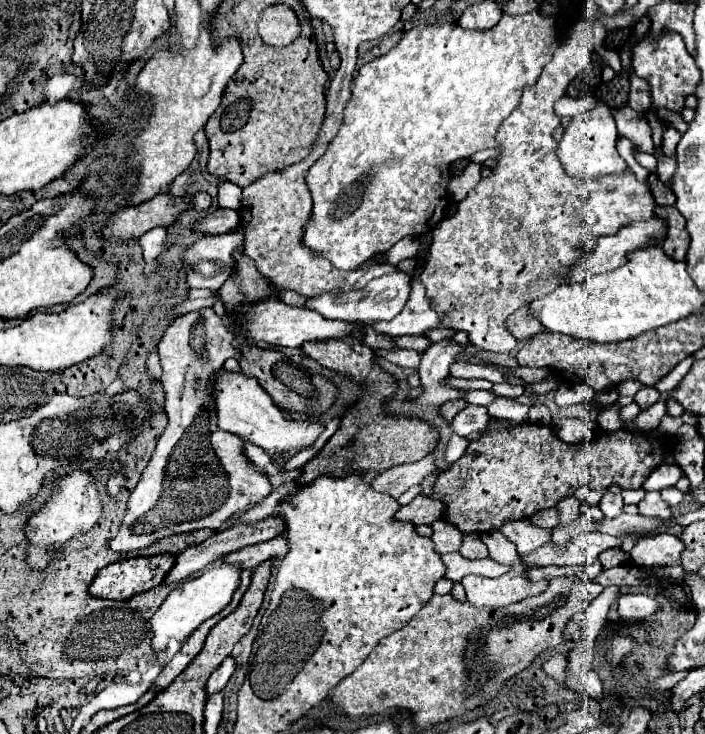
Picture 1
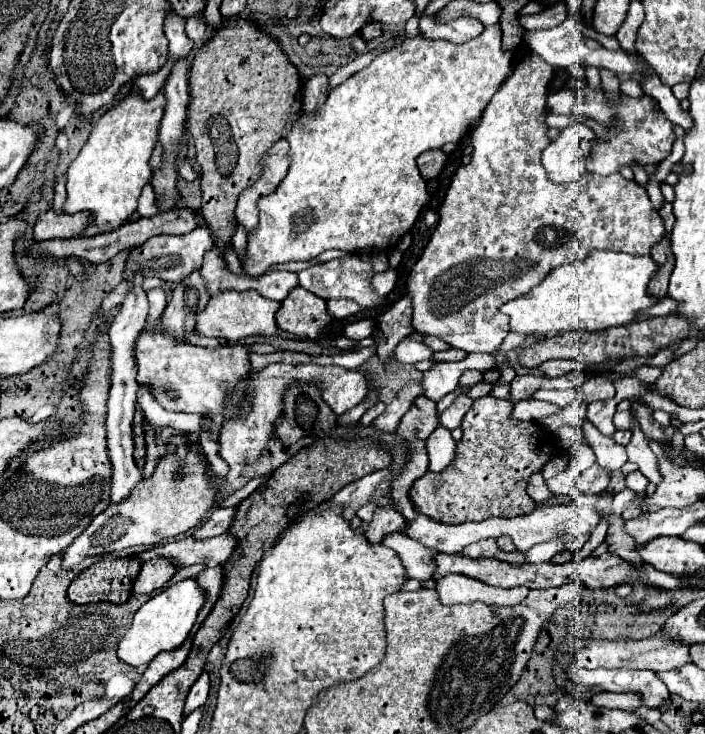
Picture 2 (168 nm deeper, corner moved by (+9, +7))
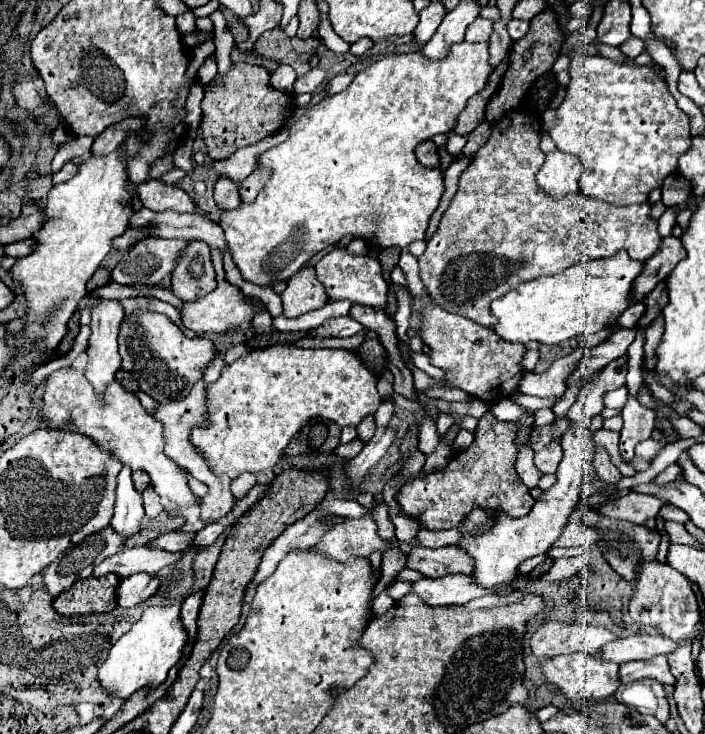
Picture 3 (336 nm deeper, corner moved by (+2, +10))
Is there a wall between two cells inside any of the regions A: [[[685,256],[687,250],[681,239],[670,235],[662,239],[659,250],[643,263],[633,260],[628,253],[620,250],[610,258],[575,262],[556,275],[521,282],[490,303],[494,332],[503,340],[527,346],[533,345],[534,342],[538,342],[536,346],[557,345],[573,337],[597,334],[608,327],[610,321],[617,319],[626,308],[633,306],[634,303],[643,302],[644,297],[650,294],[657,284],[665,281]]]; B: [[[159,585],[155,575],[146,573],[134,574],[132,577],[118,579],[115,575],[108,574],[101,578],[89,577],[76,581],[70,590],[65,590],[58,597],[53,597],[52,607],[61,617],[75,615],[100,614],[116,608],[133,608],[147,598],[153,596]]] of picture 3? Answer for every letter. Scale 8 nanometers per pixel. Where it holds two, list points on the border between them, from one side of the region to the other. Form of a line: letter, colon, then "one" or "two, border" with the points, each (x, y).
A: two, border (643, 263), (643, 267), (634, 278), (631, 288), (635, 302)
B: two, border (120, 579), (115, 585), (115, 605), (117, 607)

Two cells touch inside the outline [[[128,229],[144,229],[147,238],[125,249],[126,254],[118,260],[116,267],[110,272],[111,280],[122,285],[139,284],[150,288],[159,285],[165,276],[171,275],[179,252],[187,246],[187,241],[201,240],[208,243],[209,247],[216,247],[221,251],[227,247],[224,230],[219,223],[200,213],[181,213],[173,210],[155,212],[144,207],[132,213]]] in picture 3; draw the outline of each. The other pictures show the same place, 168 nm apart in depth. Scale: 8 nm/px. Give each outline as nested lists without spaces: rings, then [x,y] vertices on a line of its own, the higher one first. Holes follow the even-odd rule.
[[[144,207],[132,213],[128,229],[144,229],[150,238],[201,240],[221,251],[227,247],[224,230],[219,223],[200,213],[155,212]]]
[[[144,238],[118,260],[110,272],[113,282],[132,286],[156,287],[165,276],[171,275],[179,252],[187,246],[181,239]]]

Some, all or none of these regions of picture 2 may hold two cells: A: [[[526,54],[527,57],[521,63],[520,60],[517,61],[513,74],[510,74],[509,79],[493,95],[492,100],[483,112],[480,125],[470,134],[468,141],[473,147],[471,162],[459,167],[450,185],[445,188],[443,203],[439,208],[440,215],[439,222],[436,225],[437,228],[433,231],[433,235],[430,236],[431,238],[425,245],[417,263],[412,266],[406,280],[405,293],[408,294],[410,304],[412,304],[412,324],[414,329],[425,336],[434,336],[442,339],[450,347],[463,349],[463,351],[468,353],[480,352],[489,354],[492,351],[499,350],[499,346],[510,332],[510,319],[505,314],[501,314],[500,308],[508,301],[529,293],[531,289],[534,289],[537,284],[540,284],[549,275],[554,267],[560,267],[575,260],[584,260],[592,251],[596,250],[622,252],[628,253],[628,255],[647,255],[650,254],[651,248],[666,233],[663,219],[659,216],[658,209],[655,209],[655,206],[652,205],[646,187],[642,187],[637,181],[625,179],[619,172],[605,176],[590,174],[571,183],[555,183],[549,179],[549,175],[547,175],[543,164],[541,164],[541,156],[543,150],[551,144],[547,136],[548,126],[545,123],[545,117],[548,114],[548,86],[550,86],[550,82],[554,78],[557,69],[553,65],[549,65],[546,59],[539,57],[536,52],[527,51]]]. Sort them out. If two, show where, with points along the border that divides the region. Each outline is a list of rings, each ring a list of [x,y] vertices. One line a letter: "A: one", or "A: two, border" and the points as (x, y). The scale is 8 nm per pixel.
A: one

